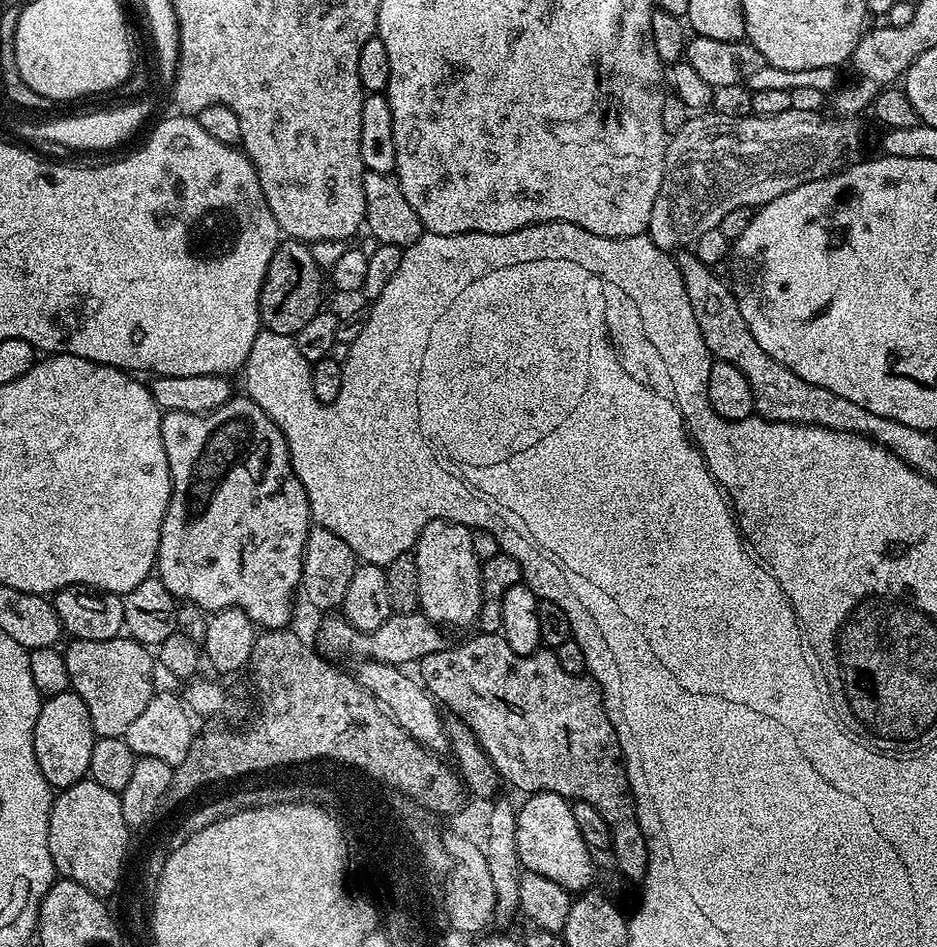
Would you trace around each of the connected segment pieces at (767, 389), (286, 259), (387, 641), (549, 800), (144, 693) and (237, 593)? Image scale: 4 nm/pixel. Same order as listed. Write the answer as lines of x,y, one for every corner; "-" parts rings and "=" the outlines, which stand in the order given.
677,251
674,259
684,279
686,296
690,298
690,310
694,310
694,322
698,322
698,330
702,330
702,342
706,342
713,358
730,362
730,366
738,366
738,370
742,370
746,382
750,382
750,394
754,394
755,415
774,422
813,424
839,432
853,431
852,404
846,402
846,398
838,398
838,394
830,394
830,390
822,386
806,382
806,378
798,378
794,370
770,358
770,354
758,346
754,334
750,334
750,326
746,326
746,318
742,318
738,310
738,302
731,287
725,281
723,284
712,273
715,271
697,258
695,251
=
284,238
270,260
260,291
260,322
269,332
294,338
298,330
322,310
320,291
324,284
320,281
320,268
308,248
311,247
303,240
=
419,611
401,616
393,615
382,626
373,632
359,632
353,624
343,618
328,620
320,628
320,644
318,648
325,657
356,656
355,658
371,658
383,664
397,666
415,665
426,654
434,654
438,650
449,647
450,640
443,636
441,625
433,624
=
534,792
525,800
528,801
519,805
516,814
517,850
522,868
542,874
550,878
550,882
558,882
570,894
591,889
592,875
596,872
596,864
592,861
594,853
582,840
582,834
578,834
572,804
553,792
=
121,634
103,640
94,642
93,640
74,640
67,641
68,648
63,649
66,670
70,670
70,682
72,683
71,691
86,702
86,710
90,710
90,722
92,729
96,732
97,737
102,736
119,736
123,737
126,730
130,730
130,722
146,710
146,705
150,703
150,698
157,691
158,685
152,677
152,664
154,668
154,656
152,656
145,645
140,644
127,634
=
244,394
233,395
224,405
212,412
198,414
165,411
160,417
160,425
162,426
162,442
170,466
172,497
168,503
160,531
160,545
156,551
155,575
159,576
161,582
166,586
166,590
170,590
170,594
175,596
177,601
189,600
190,603
205,608
205,613
220,612
224,608
237,608
246,613
252,619
253,624
261,629
288,628
292,620
292,603
295,602
296,596
298,600
298,593
300,592
304,547
313,518
306,498
306,490
302,486
302,482
298,482
298,478
292,469
288,443
282,434
282,430
278,430
276,423
268,417
266,410
262,410
262,406
258,406
258,402
248,399
247,395

